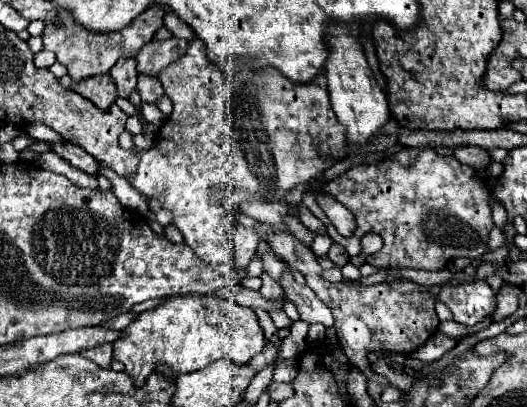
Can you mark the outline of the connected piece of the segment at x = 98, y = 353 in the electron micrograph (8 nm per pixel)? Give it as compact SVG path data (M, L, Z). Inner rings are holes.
M103 343L103 345L95 347L95 349L85 349L85 351L83 351L83 357L85 357L85 359L91 359L91 361L97 363L99 367L107 369L109 363L111 363L111 357L113 357L113 347Z

